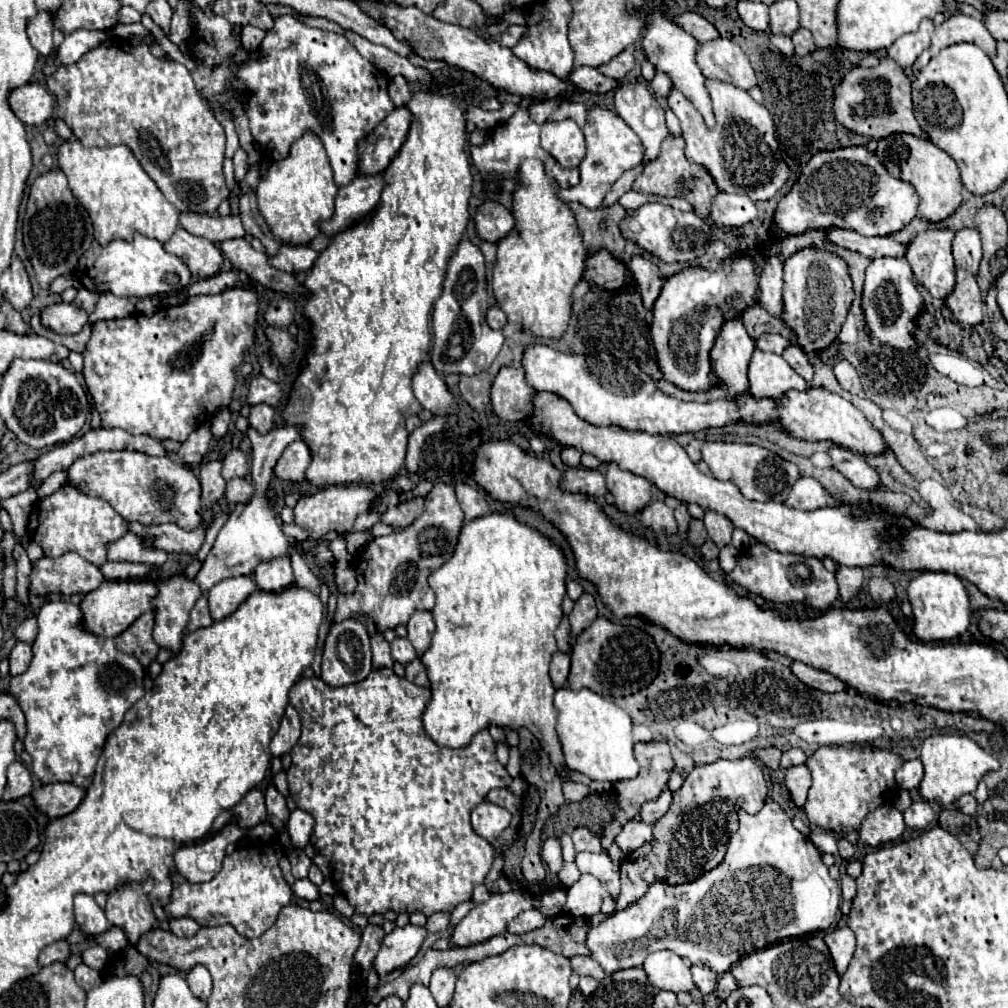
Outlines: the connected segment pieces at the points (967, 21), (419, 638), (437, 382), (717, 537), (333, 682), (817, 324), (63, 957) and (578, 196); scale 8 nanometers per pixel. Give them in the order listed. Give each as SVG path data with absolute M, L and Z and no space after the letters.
M952 14L940 24L932 38L932 56L936 56L942 48L948 48L958 42L972 42L980 46L988 56L996 52L996 40L992 34L984 28L984 24L976 18L970 18L966 14Z
M430 612L412 614L406 628L408 628L408 640L412 642L416 652L422 654L428 648L428 644L432 640L432 634L434 634L434 628L436 628L434 620L432 620L432 614Z
M424 362L420 370L414 374L412 388L414 388L414 396L426 410L438 416L452 416L460 412L460 406L456 404L452 392L448 390L446 382L436 374L430 362Z
M708 510L706 516L704 516L704 524L706 524L706 530L708 530L708 538L718 546L726 546L730 544L730 538L732 538L732 522L726 518L726 516L718 516L716 512Z
M348 618L344 622L334 622L326 644L324 644L324 656L322 656L322 672L320 678L328 686L346 686L354 682L362 682L372 670L372 654L370 654L370 636L358 618Z
M802 248L784 260L784 314L782 314L782 320L794 328L794 332L798 334L798 346L806 354L810 354L812 350L826 348L838 336L854 296L856 294L852 290L852 278L848 272L848 264L840 256L826 252L826 250L818 250L818 248Z
M58 940L42 950L38 962L40 962L40 966L50 966L52 962L66 962L68 958L70 958L70 942Z
M594 106L588 112L584 136L586 136L586 158L580 164L580 184L574 188L560 188L556 196L560 196L560 200L564 202L580 202L590 210L598 210L602 208L604 196L610 192L612 184L626 170L632 170L644 162L644 146L620 116L600 106Z

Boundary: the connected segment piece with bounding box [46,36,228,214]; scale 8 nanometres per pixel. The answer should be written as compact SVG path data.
M112 36L76 64L60 66L46 84L56 96L58 118L70 124L84 148L116 144L132 148L140 166L180 212L212 214L228 198L222 174L224 128L204 106L184 64L154 58L148 44L132 46Z

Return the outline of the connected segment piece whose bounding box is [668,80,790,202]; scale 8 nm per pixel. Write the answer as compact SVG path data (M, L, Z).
M708 80L706 86L718 120L712 130L704 124L700 112L696 112L696 108L678 90L672 88L668 96L668 106L678 116L684 132L688 160L704 166L712 180L716 180L716 188L720 188L720 192L744 194L754 202L770 200L790 176L790 168L782 158L780 144L774 134L770 112L762 104L756 104L748 92L732 84Z

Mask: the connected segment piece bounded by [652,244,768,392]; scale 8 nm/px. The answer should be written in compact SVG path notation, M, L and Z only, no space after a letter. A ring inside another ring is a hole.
M760 244L742 254L730 256L722 260L716 270L688 266L664 280L660 296L654 302L652 340L666 380L690 392L702 392L714 384L710 378L712 368L708 352L728 318L726 310L732 308L732 318L738 318L746 308L758 302L758 278L764 270L766 248L768 244Z

